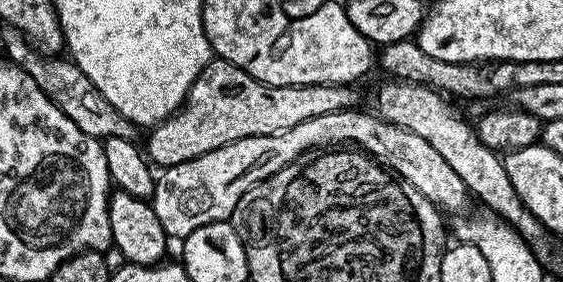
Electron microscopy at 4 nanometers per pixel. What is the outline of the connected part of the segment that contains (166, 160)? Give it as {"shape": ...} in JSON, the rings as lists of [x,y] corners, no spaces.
{"shape":[[[213,57],[205,65],[205,69],[201,69],[201,73],[197,77],[197,81],[193,81],[193,85],[189,89],[189,93],[185,97],[185,101],[178,107],[176,111],[171,114],[165,121],[156,123],[154,127],[150,128],[147,139],[147,147],[145,143],[145,155],[148,160],[156,168],[166,169],[173,165],[181,165],[181,161],[189,161],[193,157],[201,157],[201,153],[209,153],[213,149],[217,149],[221,145],[229,145],[233,141],[241,141],[245,137],[261,137],[262,135],[272,135],[273,133],[281,133],[285,129],[293,129],[293,125],[297,125],[301,121],[309,121],[313,117],[321,117],[321,113],[333,113],[334,111],[342,111],[350,108],[352,88],[347,85],[336,85],[330,83],[329,85],[285,85],[284,87],[274,87],[273,85],[265,85],[261,81],[257,81],[253,77],[249,77],[249,73],[245,73],[245,69],[241,69],[237,65],[233,65],[229,61]]]}

